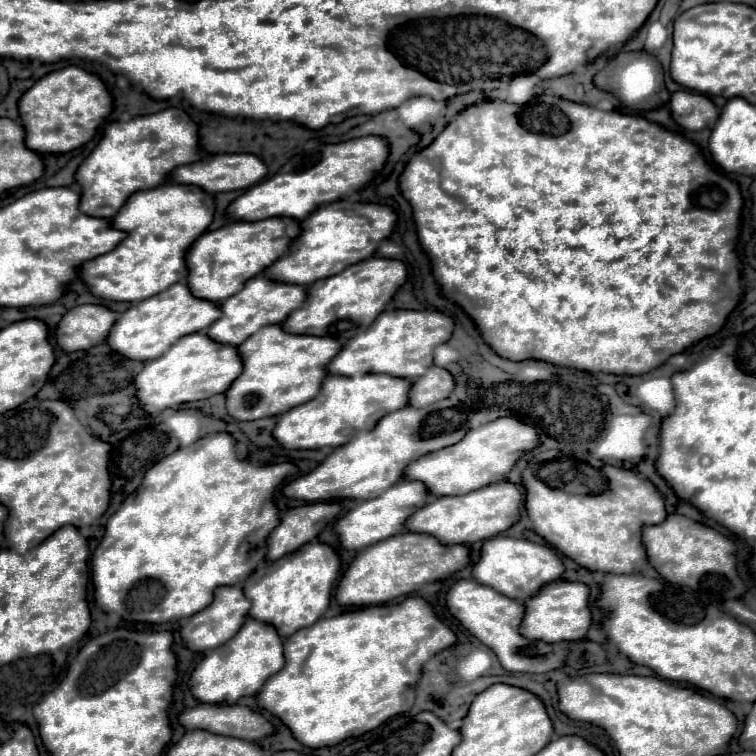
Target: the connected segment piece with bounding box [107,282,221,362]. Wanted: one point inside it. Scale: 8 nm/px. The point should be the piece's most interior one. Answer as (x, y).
(148, 329)

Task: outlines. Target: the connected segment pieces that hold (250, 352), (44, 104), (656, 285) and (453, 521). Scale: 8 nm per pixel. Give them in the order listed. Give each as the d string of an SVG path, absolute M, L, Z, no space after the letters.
M265 326L237 350L243 356L243 374L227 390L227 410L237 420L259 420L265 416L279 416L297 404L321 396L321 384L325 380L329 360L341 352L343 344L329 336L289 334L283 326Z
M67 66L43 76L19 100L19 114L27 132L25 144L39 154L71 152L91 142L111 110L113 96L109 94L107 86L101 82L99 76L79 66Z
M545 96L523 106L499 100L471 106L451 120L431 146L409 160L401 174L401 190L413 206L421 246L431 258L433 274L441 284L443 294L463 306L463 310L475 320L485 342L499 356L513 362L535 358L585 372L629 376L647 374L665 364L673 354L685 352L699 340L717 334L745 294L741 260L735 252L735 242L741 234L743 210L739 184L709 166L697 144L641 116L621 114L615 110L603 112L553 96Z
M501 480L485 488L479 488L477 492L469 492L465 496L435 498L433 502L417 510L407 520L407 530L433 534L443 544L475 544L475 542L499 536L501 532L515 526L521 518L521 504L523 504L523 494L519 486L513 482Z

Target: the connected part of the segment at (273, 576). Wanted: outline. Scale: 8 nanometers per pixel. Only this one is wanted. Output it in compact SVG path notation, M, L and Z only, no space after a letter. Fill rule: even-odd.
M313 540L279 560L263 562L257 572L249 576L243 586L245 596L251 600L249 616L261 622L269 622L277 632L287 638L297 628L315 624L329 608L333 588L341 578L341 556L329 544Z

